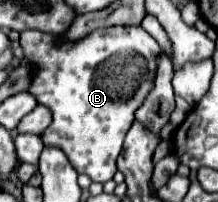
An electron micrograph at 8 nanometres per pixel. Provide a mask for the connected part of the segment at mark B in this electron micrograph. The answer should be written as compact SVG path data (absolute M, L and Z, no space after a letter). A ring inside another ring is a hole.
M140 25L96 29L78 41L62 41L62 39L56 39L54 35L48 35L36 29L26 29L20 33L20 45L24 49L26 61L32 67L32 75L30 75L32 81L26 91L34 95L34 99L40 105L48 107L52 113L52 123L40 135L44 145L62 149L70 165L78 173L86 173L92 181L106 183L116 173L116 157L120 155L124 133L128 125L132 125L134 113L140 107L140 101L144 101L148 89L152 89L160 45ZM108 59L112 59L112 67L106 67L106 77L104 77L100 73Z

